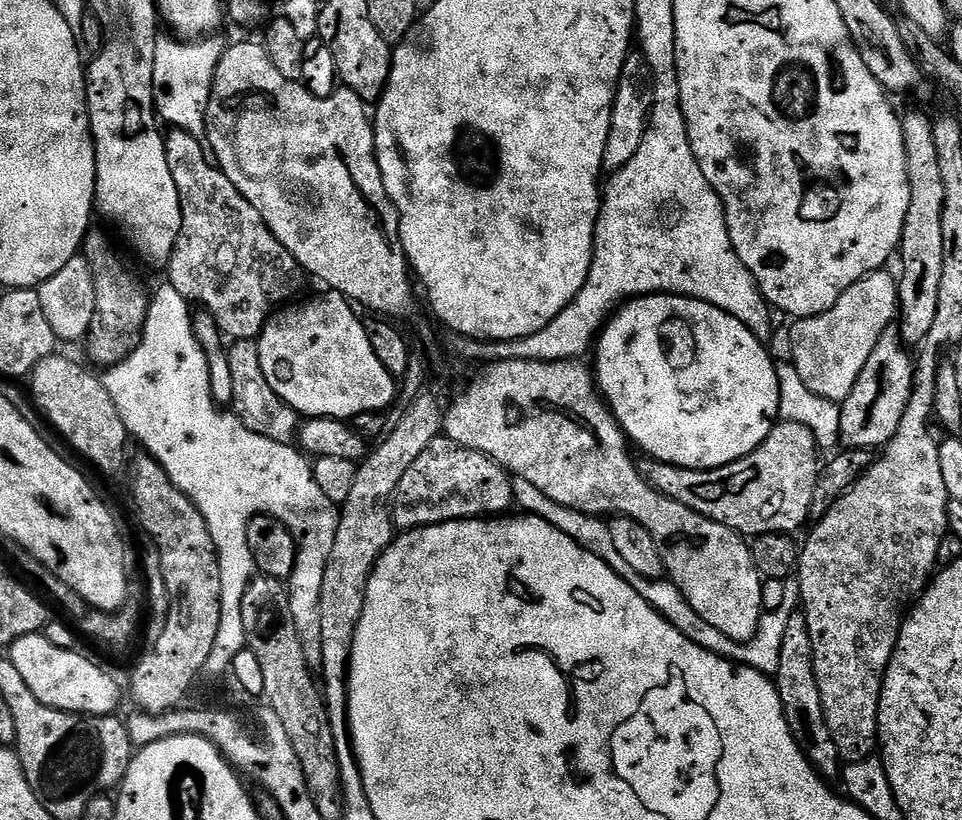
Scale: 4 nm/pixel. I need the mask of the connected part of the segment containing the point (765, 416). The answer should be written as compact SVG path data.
M658 292L654 296L637 296L635 300L629 300L623 306L616 309L611 316L608 317L605 325L600 330L600 335L594 345L594 356L596 352L596 368L594 364L594 379L596 381L597 389L601 396L604 397L604 403L607 404L609 412L611 412L613 418L620 423L620 429L623 430L624 435L628 437L629 441L633 445L636 444L644 451L645 457L661 460L667 464L673 464L679 468L721 468L726 466L730 462L734 462L738 458L742 458L746 454L750 454L755 448L766 439L770 434L772 425L777 423L780 415L780 387L778 386L778 374L776 373L777 361L772 360L772 356L767 352L765 341L754 338L754 334L750 334L750 330L746 330L746 326L742 326L742 322L738 322L738 318L734 318L730 314L726 314L726 310L718 310L718 306L710 306L706 302L696 300L692 296L669 296L667 292Z

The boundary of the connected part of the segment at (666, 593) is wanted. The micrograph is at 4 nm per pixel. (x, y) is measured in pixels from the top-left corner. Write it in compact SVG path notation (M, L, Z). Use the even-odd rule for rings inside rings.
M521 476L513 479L512 499L515 507L521 513L542 518L542 522L550 522L550 526L562 530L562 534L566 534L566 538L574 538L574 542L578 542L578 546L582 546L582 550L590 550L590 554L602 558L602 562L606 562L606 566L610 566L610 570L614 570L623 580L630 582L630 586L634 586L634 590L638 590L638 594L642 594L642 598L646 598L646 602L650 602L650 606L654 606L654 610L658 610L658 614L666 617L679 632L686 634L686 638L690 638L690 642L694 642L714 654L724 656L727 660L737 664L746 664L748 667L765 674L774 674L778 670L778 658L782 654L782 638L786 638L786 626L798 608L798 600L795 595L785 596L780 609L773 612L765 611L760 617L754 638L746 644L739 644L726 638L726 634L722 634L722 630L714 630L714 626L710 626L710 622L706 622L706 618L702 618L702 614L698 614L698 610L694 610L694 606L690 606L690 602L686 602L682 590L678 590L678 586L673 584L671 580L667 578L651 580L650 578L642 578L642 574L636 573L620 557L618 550L614 550L614 542L610 539L610 530L601 517L588 516L584 512L570 510L570 506L558 506L558 502L550 502L550 498L546 498L546 494L542 494L542 490L538 490L538 486L526 482L526 478Z

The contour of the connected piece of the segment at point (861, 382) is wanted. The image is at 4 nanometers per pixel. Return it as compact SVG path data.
M899 327L887 328L882 338L878 338L878 346L874 346L866 366L862 366L862 374L858 374L858 382L854 382L850 394L840 404L840 444L845 449L880 450L892 441L894 434L898 434L898 422L902 422L902 414L910 402L914 379L914 356L907 351L911 352L900 339Z

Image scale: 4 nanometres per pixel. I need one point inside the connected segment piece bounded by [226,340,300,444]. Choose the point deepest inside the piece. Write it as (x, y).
(260, 410)

